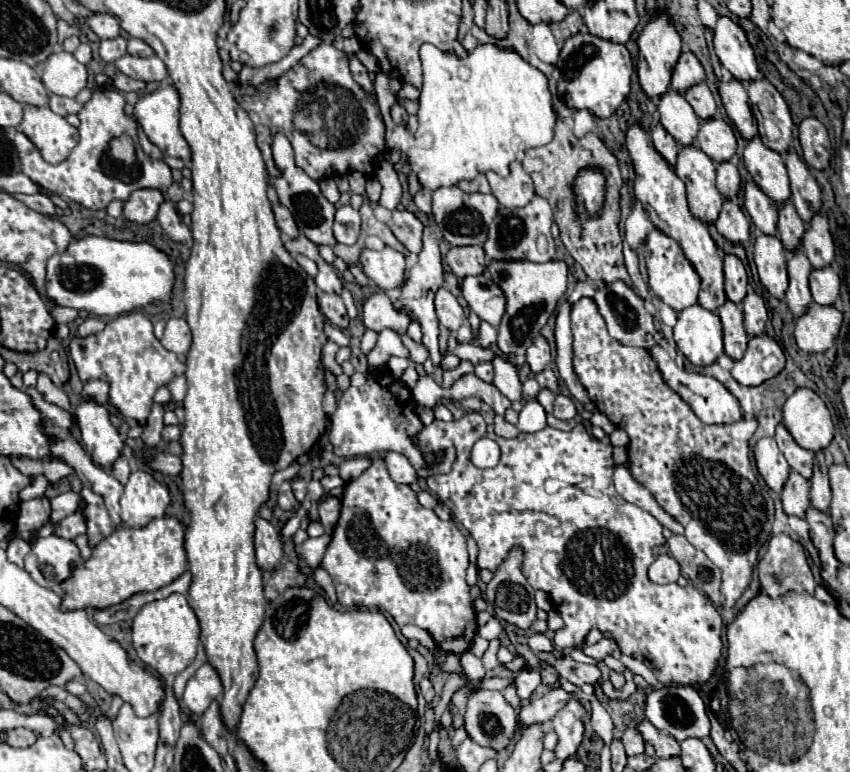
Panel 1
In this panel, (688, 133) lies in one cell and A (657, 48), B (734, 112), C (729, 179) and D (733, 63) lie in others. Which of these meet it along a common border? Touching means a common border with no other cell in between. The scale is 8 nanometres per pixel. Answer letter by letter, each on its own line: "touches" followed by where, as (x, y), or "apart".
A: touches (664, 93)
B: apart
C: apart
D: apart

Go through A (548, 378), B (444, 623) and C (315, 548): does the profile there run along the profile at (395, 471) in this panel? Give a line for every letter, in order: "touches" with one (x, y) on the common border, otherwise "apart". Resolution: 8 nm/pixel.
A: apart
B: touches (389, 474)
C: apart

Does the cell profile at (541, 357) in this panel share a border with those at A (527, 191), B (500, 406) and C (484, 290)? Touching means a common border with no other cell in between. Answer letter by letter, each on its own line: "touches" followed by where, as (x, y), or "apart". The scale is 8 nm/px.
A: apart
B: apart
C: apart

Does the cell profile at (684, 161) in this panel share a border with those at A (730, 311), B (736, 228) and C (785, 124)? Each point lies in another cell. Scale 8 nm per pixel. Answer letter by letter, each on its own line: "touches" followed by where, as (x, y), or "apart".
A: apart
B: touches (720, 210)
C: apart

